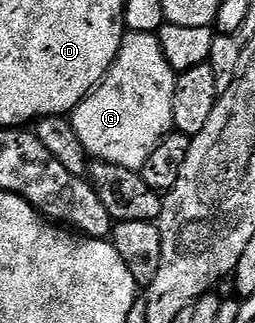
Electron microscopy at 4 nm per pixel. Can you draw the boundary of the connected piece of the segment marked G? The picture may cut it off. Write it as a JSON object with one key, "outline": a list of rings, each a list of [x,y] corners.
{"outline":[[[130,30],[126,34],[125,44],[119,49],[116,61],[101,84],[71,112],[73,128],[75,133],[79,133],[79,141],[83,141],[86,152],[94,160],[140,172],[147,157],[151,157],[161,140],[174,130],[173,98],[177,88],[177,76],[178,72],[168,63],[163,45],[156,34]]]}

